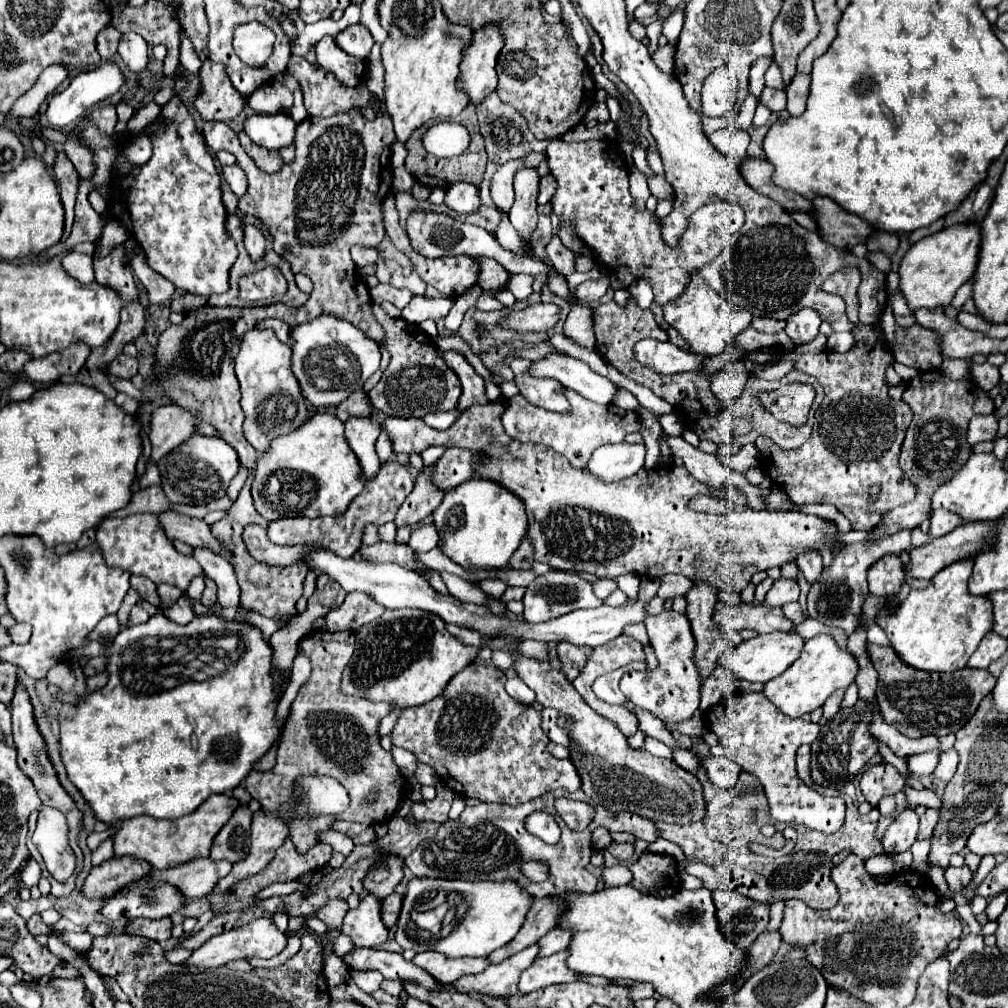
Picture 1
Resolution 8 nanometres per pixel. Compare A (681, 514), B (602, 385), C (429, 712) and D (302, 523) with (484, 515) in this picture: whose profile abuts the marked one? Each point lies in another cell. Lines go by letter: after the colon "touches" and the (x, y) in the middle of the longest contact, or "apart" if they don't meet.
A: touches (508, 489)
B: apart
C: apart
D: apart

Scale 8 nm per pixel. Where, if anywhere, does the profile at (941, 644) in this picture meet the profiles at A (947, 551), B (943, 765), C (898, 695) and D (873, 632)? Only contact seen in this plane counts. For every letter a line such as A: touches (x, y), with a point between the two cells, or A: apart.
A: touches (948, 565)
B: apart
C: touches (923, 669)
D: touches (883, 631)

